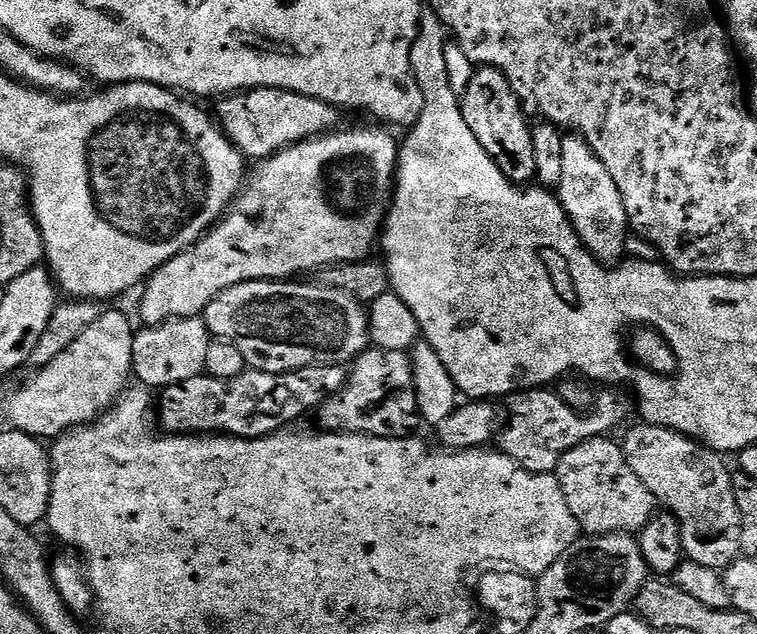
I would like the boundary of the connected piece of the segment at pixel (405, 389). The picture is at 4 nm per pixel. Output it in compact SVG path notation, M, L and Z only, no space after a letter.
M369 346L366 351L351 361L348 381L338 394L334 394L318 409L319 427L329 432L363 432L365 436L381 436L391 440L402 440L413 435L416 427L421 427L418 398L415 397L414 370L412 357L408 352L386 350Z

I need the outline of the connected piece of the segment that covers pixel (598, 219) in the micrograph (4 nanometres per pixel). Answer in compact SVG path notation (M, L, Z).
M568 134L562 146L562 182L558 189L560 205L566 210L578 238L590 254L602 264L615 266L625 259L628 248L628 215L622 206L622 194L610 178L610 170L602 166L598 154L580 136Z

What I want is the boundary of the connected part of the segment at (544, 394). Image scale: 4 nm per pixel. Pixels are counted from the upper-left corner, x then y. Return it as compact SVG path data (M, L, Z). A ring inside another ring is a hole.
M544 388L517 392L507 404L509 416L506 416L506 423L498 432L499 451L505 452L526 470L545 474L555 473L560 459L574 450L574 446L593 440L595 436L607 437L611 428L618 427L627 418L628 408L630 412L629 397L620 390L601 391L596 397L595 408L587 414L575 412L562 402L555 391Z

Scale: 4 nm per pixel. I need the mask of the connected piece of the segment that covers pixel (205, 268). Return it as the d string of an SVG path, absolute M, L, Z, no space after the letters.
M376 126L380 128L348 128L345 127L343 130L333 130L323 136L316 136L312 140L304 140L300 144L292 144L289 148L284 148L280 152L276 152L270 159L261 160L255 165L256 168L251 169L250 175L247 177L246 183L239 196L236 197L234 201L234 207L221 219L220 223L214 228L208 229L208 232L202 239L196 243L193 248L187 248L182 254L178 254L174 258L170 258L170 262L166 262L157 272L153 272L151 276L148 277L146 283L143 285L142 291L144 293L140 296L140 324L144 326L155 326L158 324L164 324L167 320L181 320L182 318L190 318L191 316L200 316L206 310L206 306L210 306L210 302L214 302L214 298L218 298L218 294L222 294L222 290L230 290L230 286L235 284L241 284L247 280L278 280L281 282L287 281L295 272L312 272L317 268L317 270L323 270L325 268L331 268L334 264L349 264L355 260L367 260L373 255L372 251L377 251L378 241L381 239L382 233L384 231L384 222L388 218L388 210L392 207L392 194L396 186L396 169L398 167L398 161L400 159L400 149L398 147L398 140L395 140L391 136L389 129L384 126Z

